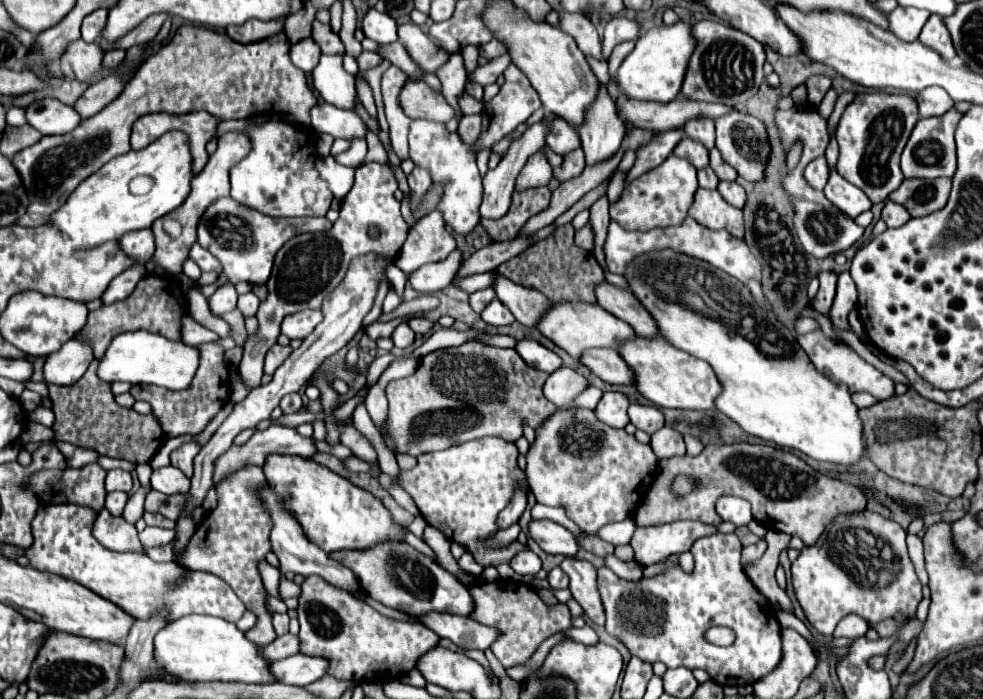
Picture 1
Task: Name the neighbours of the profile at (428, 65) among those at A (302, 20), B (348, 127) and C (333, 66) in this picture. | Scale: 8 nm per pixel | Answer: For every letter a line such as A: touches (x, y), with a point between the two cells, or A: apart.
A: apart
B: apart
C: apart

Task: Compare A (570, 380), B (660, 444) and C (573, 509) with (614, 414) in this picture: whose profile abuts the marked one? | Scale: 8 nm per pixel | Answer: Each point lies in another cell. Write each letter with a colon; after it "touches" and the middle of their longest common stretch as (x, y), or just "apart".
A: apart
B: apart
C: touches (606, 423)

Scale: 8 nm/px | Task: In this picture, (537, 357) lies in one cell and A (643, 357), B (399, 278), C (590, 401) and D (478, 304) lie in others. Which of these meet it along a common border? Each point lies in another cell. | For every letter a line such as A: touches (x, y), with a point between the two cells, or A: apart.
A: apart
B: apart
C: apart
D: apart

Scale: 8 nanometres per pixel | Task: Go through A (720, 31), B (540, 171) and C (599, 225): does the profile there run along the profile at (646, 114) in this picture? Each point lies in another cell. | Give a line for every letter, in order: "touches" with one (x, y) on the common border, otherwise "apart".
A: touches (708, 102)
B: apart
C: apart

